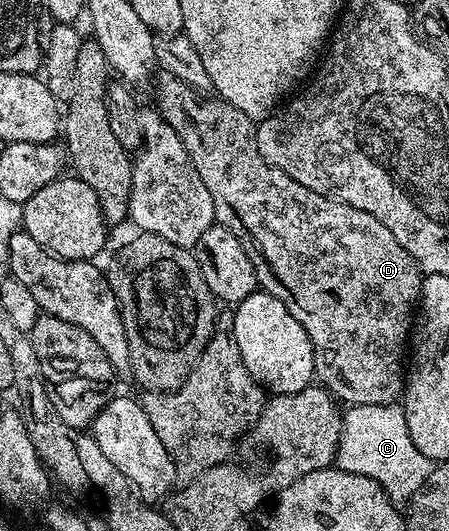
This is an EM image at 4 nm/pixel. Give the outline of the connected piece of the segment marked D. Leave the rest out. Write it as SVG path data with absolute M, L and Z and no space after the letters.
M164 76L156 94L160 97L160 106L158 105L160 117L170 124L170 128L174 128L174 132L178 132L188 153L188 159L194 164L198 176L202 176L202 184L206 184L206 189L210 192L210 200L214 200L216 222L225 226L241 241L246 256L250 258L250 264L253 265L253 270L257 274L259 289L263 293L282 300L282 304L286 304L290 316L294 316L294 320L298 320L298 324L302 324L302 328L306 328L306 336L310 336L310 344L314 352L315 377L318 379L319 385L325 387L329 394L349 407L399 403L406 385L406 359L410 354L408 333L412 330L412 305L415 302L417 305L422 294L422 271L420 265L414 260L414 256L410 256L410 252L406 252L406 248L402 248L402 244L398 244L394 232L390 232L390 228L386 228L386 224L382 224L382 220L370 216L370 212L362 212L350 204L337 202L335 198L328 198L325 194L314 192L310 188L298 184L298 180L286 176L286 172L282 172L271 166L266 160L262 160L256 143L257 123L250 116L246 116L246 112L234 108L234 104L225 102L219 96L200 93L190 84L171 76Z

